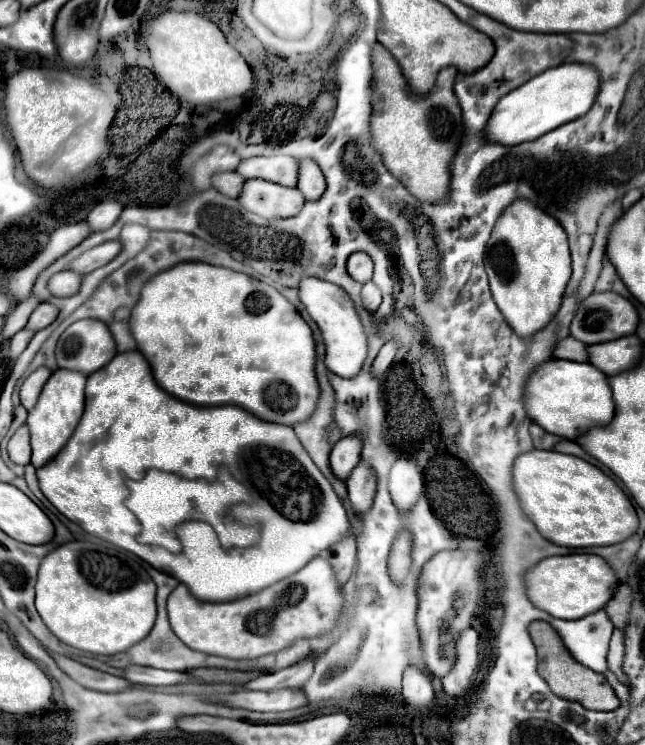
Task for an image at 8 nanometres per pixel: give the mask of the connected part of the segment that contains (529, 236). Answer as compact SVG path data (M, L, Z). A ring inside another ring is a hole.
M514 201L496 221L486 247L486 271L494 301L512 331L518 337L532 337L542 331L560 309L572 273L568 241L562 225L530 201Z

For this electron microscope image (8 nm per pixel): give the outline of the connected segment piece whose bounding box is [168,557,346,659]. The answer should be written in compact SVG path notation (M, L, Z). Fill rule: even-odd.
M316 557L296 575L260 593L228 603L202 603L180 583L168 597L168 615L172 631L194 651L228 659L258 659L278 653L298 639L328 635L342 615L344 603L346 597L332 565Z

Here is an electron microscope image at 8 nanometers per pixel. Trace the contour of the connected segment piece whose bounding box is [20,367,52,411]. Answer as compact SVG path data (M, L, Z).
M40 367L40 369L36 369L36 371L22 383L22 387L20 387L20 401L22 401L22 405L24 405L28 411L36 405L38 395L40 395L40 391L42 391L42 387L46 385L46 381L48 381L50 375L52 375L50 369Z

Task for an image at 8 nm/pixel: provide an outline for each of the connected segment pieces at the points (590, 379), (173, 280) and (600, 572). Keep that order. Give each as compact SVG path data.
M552 359L532 373L526 387L526 411L528 417L548 433L576 441L580 433L612 421L612 389L608 389L606 375L600 373L600 369L592 369L588 363Z
M180 263L168 271L162 271L154 275L140 293L140 301L132 309L132 335L138 343L138 351L148 359L156 383L176 399L182 399L192 405L238 405L252 415L260 417L262 421L272 421L280 425L296 425L300 421L306 421L316 411L316 401L320 397L320 385L316 385L316 373L312 373L312 365L316 365L316 343L312 337L312 329L308 323L300 317L300 313L294 309L286 297L276 291L274 287L248 277L246 273L238 273L226 267L216 267L208 263Z
M574 553L564 557L546 557L526 573L528 599L558 619L580 619L596 609L604 609L608 597L616 593L618 577L612 567L598 555Z

